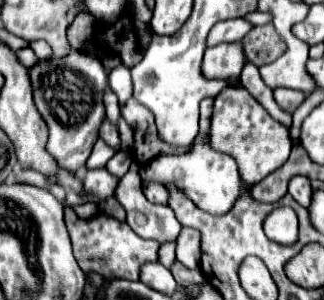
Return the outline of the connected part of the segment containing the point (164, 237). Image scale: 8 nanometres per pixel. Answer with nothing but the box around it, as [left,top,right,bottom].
[116,162,182,244]

